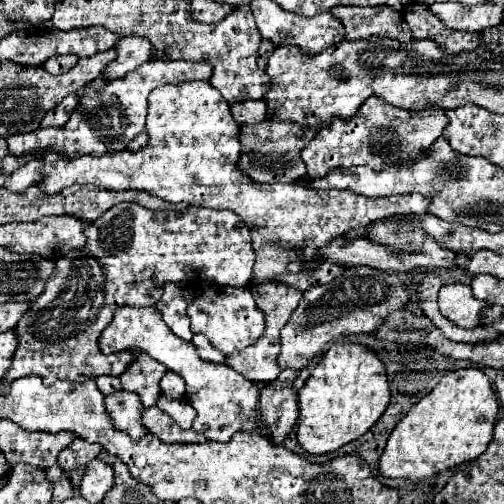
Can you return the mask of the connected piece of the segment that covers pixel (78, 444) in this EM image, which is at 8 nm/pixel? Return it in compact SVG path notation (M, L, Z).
M76 438L68 448L64 448L64 450L60 452L58 464L64 468L64 472L74 474L74 476L70 476L72 484L76 486L76 492L74 492L74 494L78 494L78 486L80 486L80 480L82 480L80 474L82 474L82 470L86 468L86 462L94 460L94 458L100 454L100 450L102 450L102 446L90 444L90 442L86 442L86 440Z

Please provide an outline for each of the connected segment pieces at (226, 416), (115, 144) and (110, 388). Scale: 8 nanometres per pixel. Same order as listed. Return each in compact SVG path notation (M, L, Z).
M122 308L114 312L114 320L100 334L98 346L102 354L114 354L130 348L138 348L150 358L162 362L168 370L180 374L186 380L186 398L196 408L198 416L194 420L194 430L204 434L208 440L228 442L238 430L258 428L258 386L246 380L242 374L230 370L226 364L214 364L198 358L192 342L182 342L170 332L162 314L156 308Z
M150 60L128 72L122 78L106 80L104 88L86 90L76 112L72 112L70 120L62 128L39 128L30 134L14 134L8 138L8 150L12 154L36 153L42 148L58 148L66 158L72 156L102 156L112 150L126 150L126 144L144 130L148 94L169 83L210 80L213 67L205 62L188 62L184 60Z
M98 376L96 382L98 382L98 388L100 388L104 394L106 394L106 392L120 392L120 390L122 390L120 378L116 378L116 376Z

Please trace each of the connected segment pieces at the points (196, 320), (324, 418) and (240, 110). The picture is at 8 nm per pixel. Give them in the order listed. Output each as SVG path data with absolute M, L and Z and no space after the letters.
M212 286L204 290L188 308L186 314L192 324L194 334L204 334L210 344L220 350L224 356L244 350L246 346L252 346L256 338L260 338L264 328L264 314L256 306L254 296L248 288L230 290L228 286Z
M332 344L332 348L322 356L322 360L316 364L314 372L306 380L306 384L298 390L298 422L296 422L296 438L298 444L308 452L308 454L328 454L344 444L360 438L366 434L376 420L384 414L386 406L390 400L390 388L388 388L388 376L386 368L380 362L380 358L370 352L364 346L358 344Z
M246 100L230 106L232 118L238 124L254 124L266 118L266 102L264 100Z

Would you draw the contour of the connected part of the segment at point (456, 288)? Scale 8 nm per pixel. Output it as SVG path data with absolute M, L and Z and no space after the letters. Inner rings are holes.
M444 284L438 292L438 308L444 318L454 322L458 328L476 328L478 314L486 302L478 302L470 294L466 284Z

